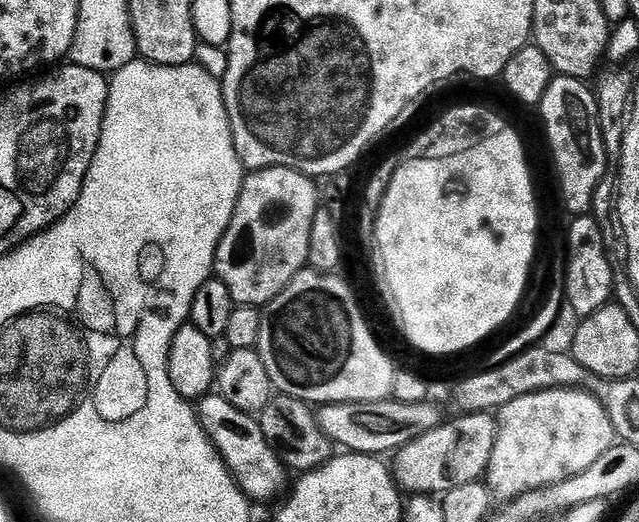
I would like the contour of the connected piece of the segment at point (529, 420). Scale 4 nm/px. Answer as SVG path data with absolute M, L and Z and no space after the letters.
M550 389L549 391L541 391L540 393L521 395L521 399L513 399L513 403L504 405L502 409L498 410L497 439L493 443L493 455L489 455L489 467L485 474L485 484L490 489L492 498L496 502L514 502L526 493L535 492L538 489L547 489L551 485L557 485L565 479L569 479L573 475L585 471L587 467L593 467L593 463L597 463L597 459L601 459L601 455L605 455L605 451L609 451L609 447L616 444L616 441L615 428L609 419L609 415L605 411L605 407L592 393L585 393L582 389Z

